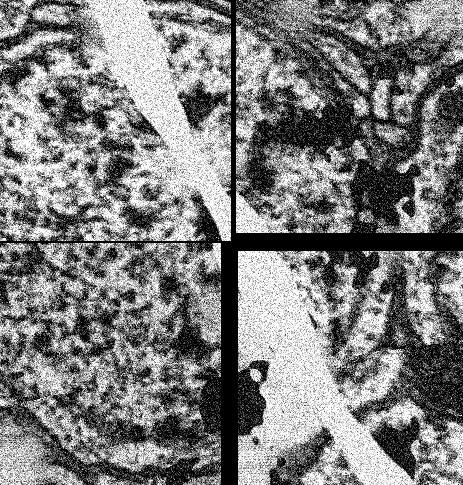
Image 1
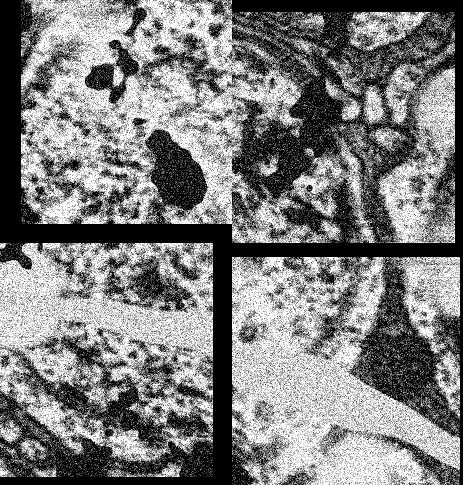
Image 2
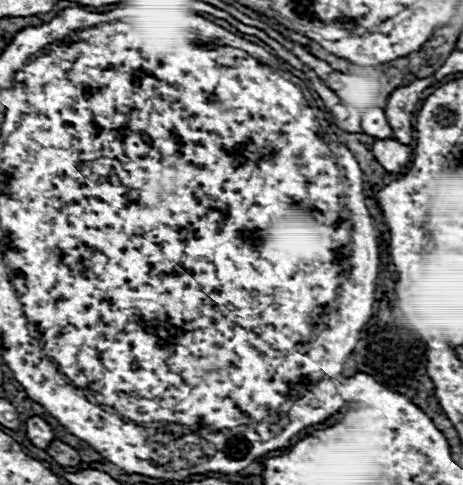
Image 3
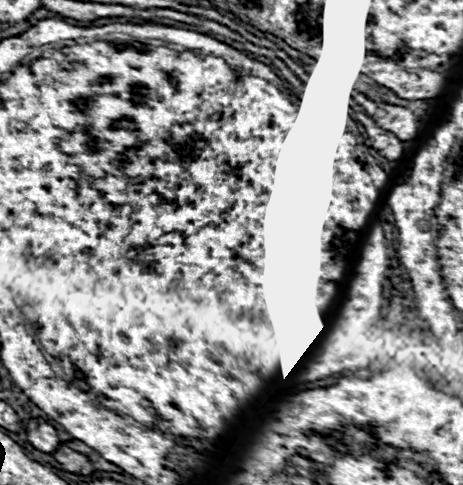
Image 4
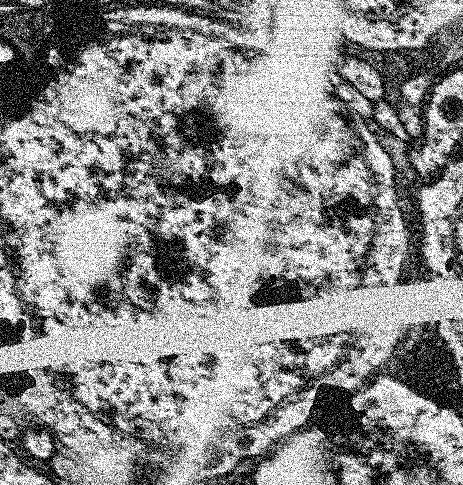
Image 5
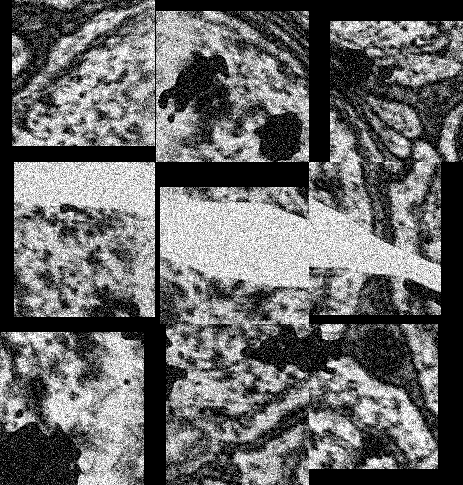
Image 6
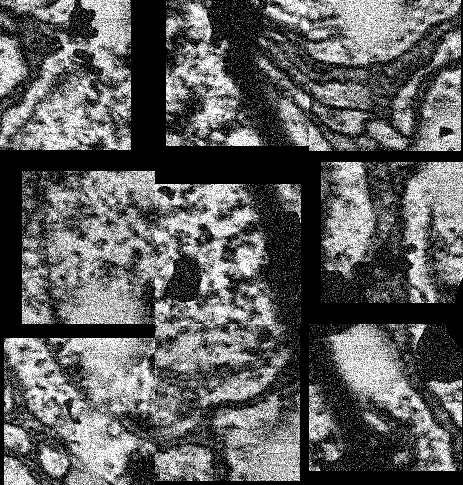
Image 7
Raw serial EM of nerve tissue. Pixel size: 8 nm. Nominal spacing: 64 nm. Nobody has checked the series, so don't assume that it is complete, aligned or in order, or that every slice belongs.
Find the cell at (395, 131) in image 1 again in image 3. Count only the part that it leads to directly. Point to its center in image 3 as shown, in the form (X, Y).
(394, 158)

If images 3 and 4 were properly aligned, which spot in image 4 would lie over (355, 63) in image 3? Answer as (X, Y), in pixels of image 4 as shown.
(403, 93)

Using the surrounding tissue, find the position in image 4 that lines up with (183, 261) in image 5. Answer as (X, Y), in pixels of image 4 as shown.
(157, 263)

